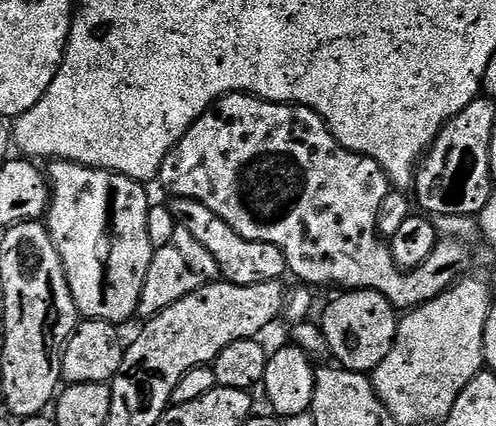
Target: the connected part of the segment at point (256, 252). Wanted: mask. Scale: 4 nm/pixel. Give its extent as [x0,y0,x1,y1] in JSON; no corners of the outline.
[167,197,288,284]

